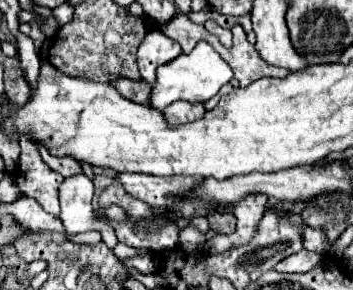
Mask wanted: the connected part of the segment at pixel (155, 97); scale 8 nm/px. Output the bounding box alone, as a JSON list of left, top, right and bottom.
[151,42,233,110]

